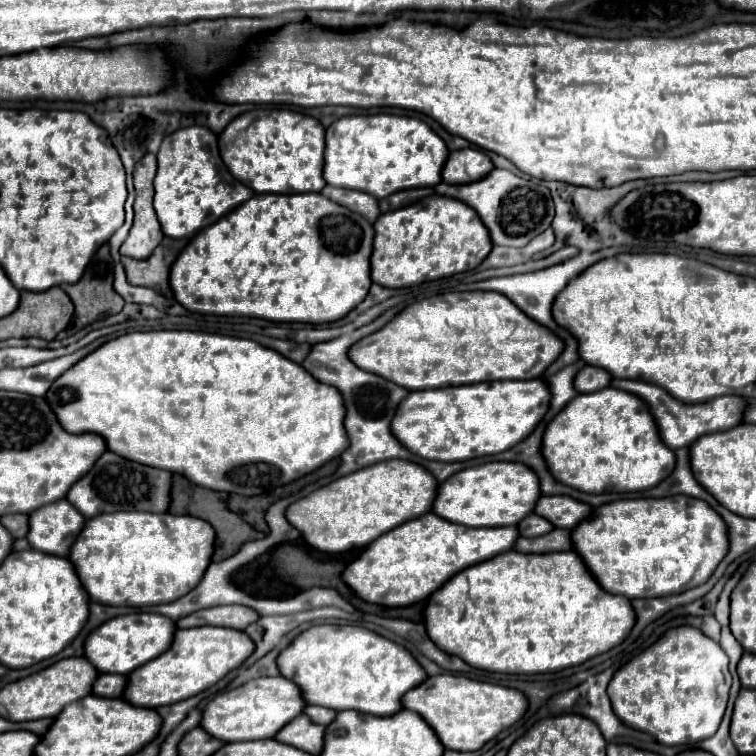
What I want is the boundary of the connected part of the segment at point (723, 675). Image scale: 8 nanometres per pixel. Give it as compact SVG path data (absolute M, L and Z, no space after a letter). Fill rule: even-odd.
M687 625L671 629L661 637L661 641L631 659L613 675L609 683L609 699L613 711L617 713L617 717L621 717L621 721L625 721L625 725L653 735L661 745L675 747L701 743L705 741L705 737L713 737L713 733L717 733L721 717L725 713L731 687L731 673L727 665L729 659L719 643L705 637L699 629Z

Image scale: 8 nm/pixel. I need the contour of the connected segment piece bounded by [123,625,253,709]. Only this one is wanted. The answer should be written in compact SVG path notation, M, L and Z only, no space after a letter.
M209 625L179 629L175 633L171 649L165 655L157 657L157 661L143 665L141 669L135 669L129 675L123 699L139 707L153 707L153 709L161 705L179 703L183 699L195 697L197 693L221 681L227 673L231 673L245 659L249 659L249 653L253 653L253 641L249 641L249 637L245 637L245 633L237 629L221 629Z

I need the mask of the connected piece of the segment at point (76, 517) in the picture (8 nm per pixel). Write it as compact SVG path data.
M55 501L53 505L45 505L29 515L27 541L37 551L69 557L83 525L85 517L81 517L69 501Z

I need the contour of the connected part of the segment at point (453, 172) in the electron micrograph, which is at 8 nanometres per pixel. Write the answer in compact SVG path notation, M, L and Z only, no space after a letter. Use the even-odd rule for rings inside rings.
M469 147L449 153L441 177L449 185L467 185L479 181L481 177L485 177L485 173L491 173L493 169L495 167L485 153Z

